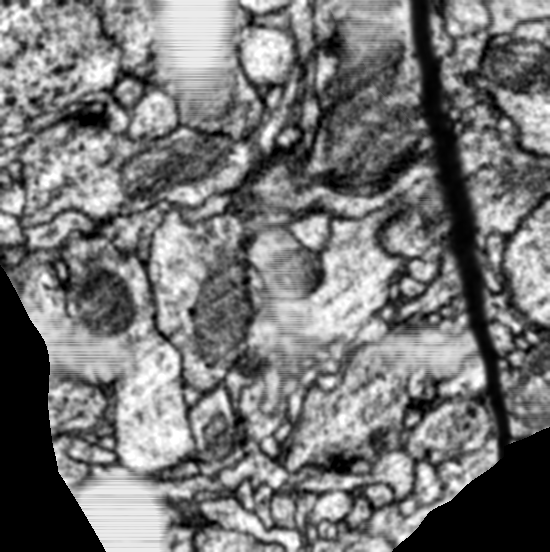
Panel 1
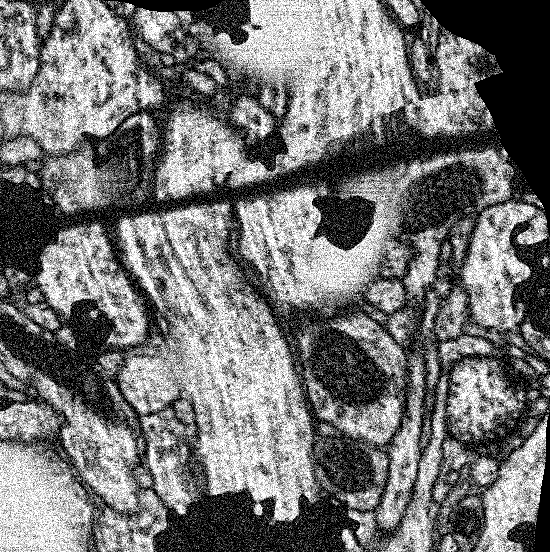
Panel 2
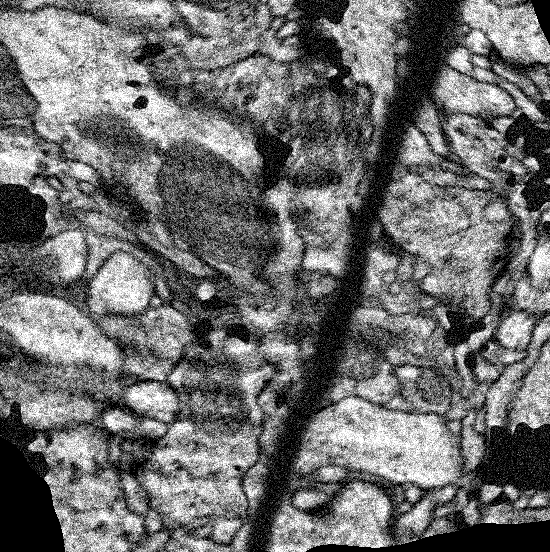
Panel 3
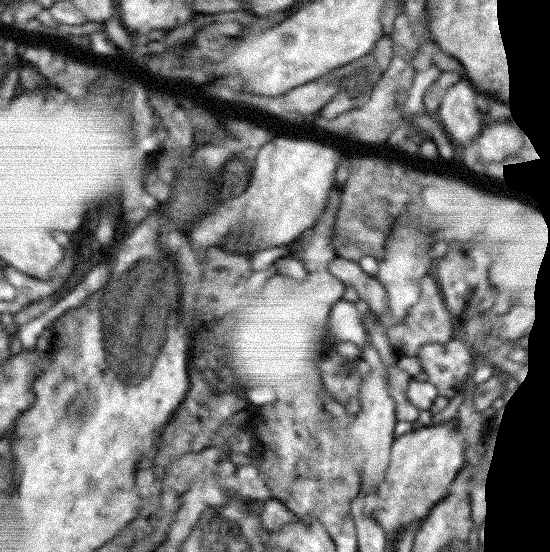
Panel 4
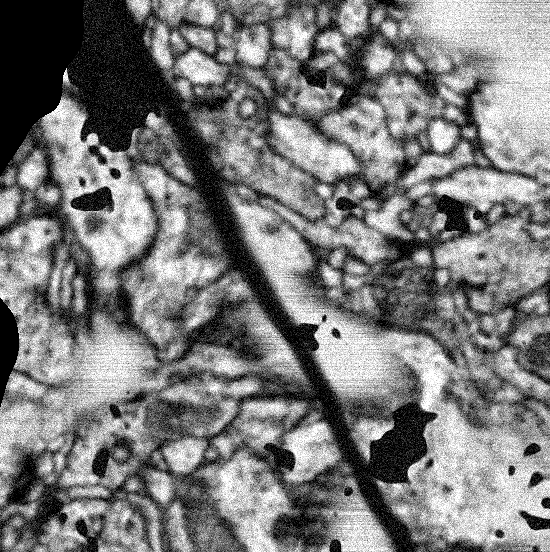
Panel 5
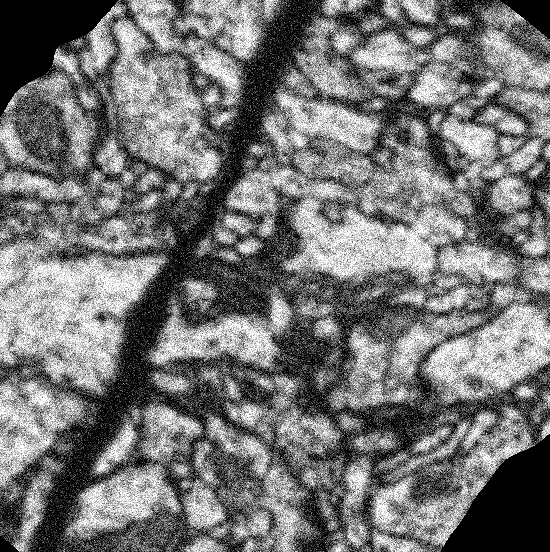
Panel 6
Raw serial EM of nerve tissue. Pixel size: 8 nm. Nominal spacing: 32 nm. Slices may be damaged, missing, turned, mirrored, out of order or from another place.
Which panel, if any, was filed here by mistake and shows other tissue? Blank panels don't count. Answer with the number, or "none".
2

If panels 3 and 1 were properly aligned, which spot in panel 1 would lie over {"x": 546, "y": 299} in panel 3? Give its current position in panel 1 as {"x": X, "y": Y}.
{"x": 309, "y": 525}

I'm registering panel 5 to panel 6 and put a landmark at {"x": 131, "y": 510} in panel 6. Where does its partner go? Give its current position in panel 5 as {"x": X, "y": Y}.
{"x": 230, "y": 495}

